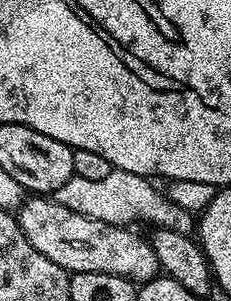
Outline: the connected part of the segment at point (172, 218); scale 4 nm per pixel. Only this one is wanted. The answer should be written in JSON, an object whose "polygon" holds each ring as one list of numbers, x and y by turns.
{"polygon":[[111,169,108,177,100,181,88,181,84,177,75,175,64,185,60,185,56,198,60,205,72,209,72,213,80,213,84,217,92,217,96,221,111,223,117,227,124,227,145,220,151,225,161,225,169,230,176,230,184,235,190,235,195,230,196,219,185,207,172,201,165,190,153,187,151,180,144,175,128,173]]}

